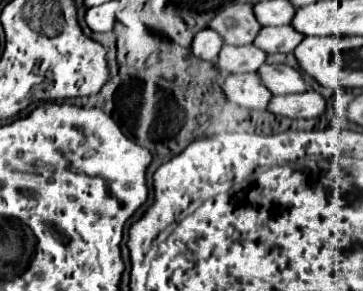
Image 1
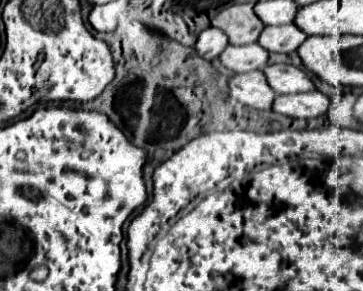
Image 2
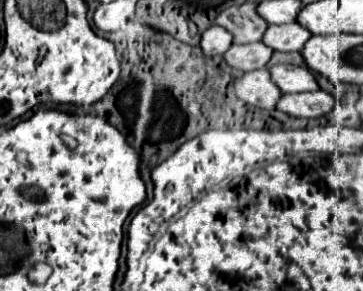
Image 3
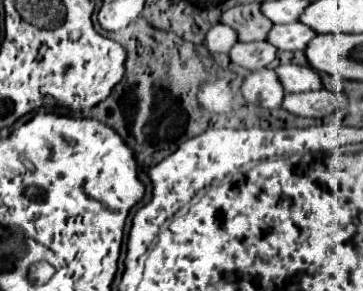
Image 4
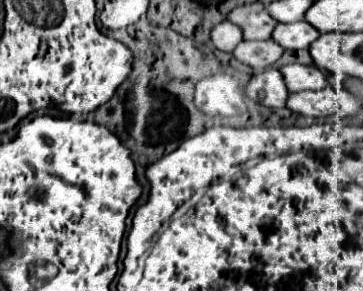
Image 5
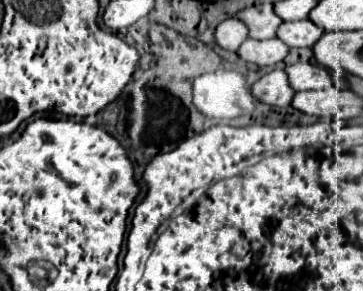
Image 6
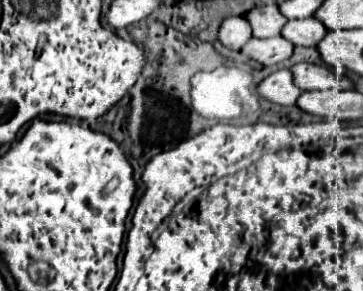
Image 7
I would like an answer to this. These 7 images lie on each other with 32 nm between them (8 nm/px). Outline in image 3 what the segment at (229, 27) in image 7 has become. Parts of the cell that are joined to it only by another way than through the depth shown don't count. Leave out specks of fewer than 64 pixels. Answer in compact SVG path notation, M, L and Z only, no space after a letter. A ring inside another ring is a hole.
M210 26L200 40L202 52L210 58L224 54L230 46L232 46L232 36L228 36L228 32L224 32L224 28L220 26Z

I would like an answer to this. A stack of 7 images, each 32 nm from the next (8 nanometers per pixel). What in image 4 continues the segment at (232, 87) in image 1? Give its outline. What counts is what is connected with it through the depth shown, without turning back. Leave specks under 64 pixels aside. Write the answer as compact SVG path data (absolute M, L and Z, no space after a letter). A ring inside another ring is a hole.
M270 68L246 74L240 84L240 94L246 102L258 104L262 108L278 108L284 98L284 90Z

